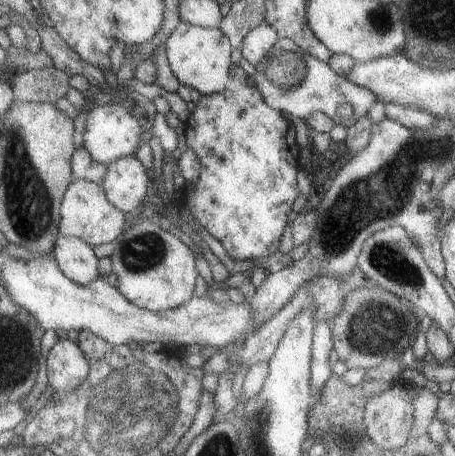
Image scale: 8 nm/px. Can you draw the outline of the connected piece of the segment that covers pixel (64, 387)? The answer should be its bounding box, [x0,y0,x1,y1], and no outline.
[47,339,91,393]

